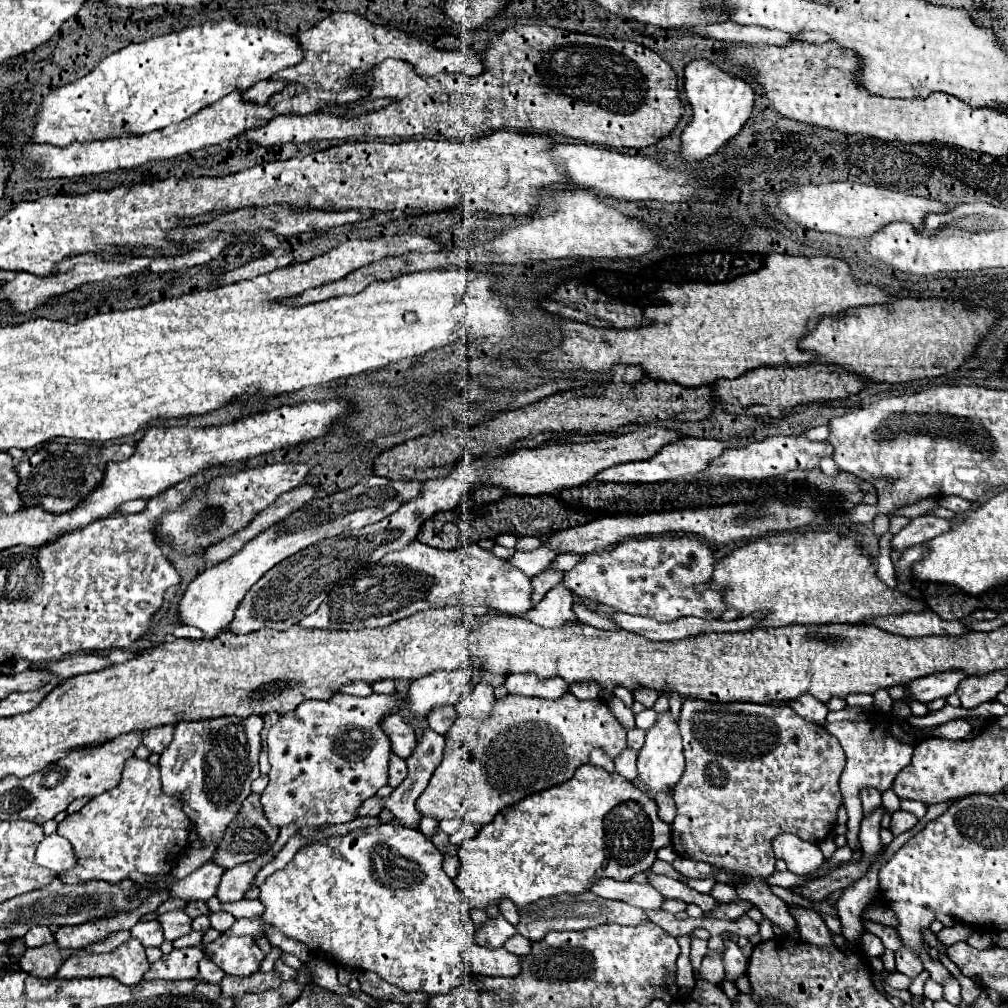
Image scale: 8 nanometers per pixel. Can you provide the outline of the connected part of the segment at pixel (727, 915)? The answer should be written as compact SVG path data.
M733 900L729 904L719 902L719 906L715 910L707 910L703 912L703 918L721 918L721 920L737 920L743 914L747 914L747 910L751 910L753 904L749 900Z

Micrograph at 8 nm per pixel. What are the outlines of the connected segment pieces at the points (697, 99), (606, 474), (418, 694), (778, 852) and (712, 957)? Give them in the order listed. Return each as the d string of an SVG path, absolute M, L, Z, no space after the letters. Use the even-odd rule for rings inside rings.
M695 60L685 68L685 98L693 110L693 116L685 130L681 132L679 162L699 162L715 154L723 144L739 134L753 108L753 90L751 86L727 72L719 70L717 64L709 60Z
M683 438L679 442L673 442L671 446L665 446L659 454L655 454L649 460L643 462L627 462L627 464L619 464L615 468L607 468L603 472L596 475L596 480L614 483L655 483L664 481L681 481L693 480L695 474L699 474L699 470L703 470L703 466L707 466L707 462L711 458L717 458L729 444L719 442L719 440L707 440L707 438Z
M463 666L463 670L443 670L439 674L429 674L419 680L413 680L407 696L409 712L417 718L427 718L433 708L457 706L471 674L471 666Z
M787 832L779 834L773 840L773 852L775 858L783 860L787 864L787 870L795 874L809 874L823 862L823 854L817 844L805 842L799 836Z
M711 950L705 958L703 958L703 964L701 964L701 976L705 980L717 980L717 984L725 978L725 966L723 966L723 950L721 952L715 952Z

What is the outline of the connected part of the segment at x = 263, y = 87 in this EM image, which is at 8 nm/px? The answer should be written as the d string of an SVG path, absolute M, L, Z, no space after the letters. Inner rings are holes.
M263 80L263 82L257 82L255 86L251 86L249 90L245 90L243 94L245 94L247 100L263 104L263 102L267 102L267 98L269 98L271 94L283 90L285 84L287 84L287 82L283 82L283 80Z

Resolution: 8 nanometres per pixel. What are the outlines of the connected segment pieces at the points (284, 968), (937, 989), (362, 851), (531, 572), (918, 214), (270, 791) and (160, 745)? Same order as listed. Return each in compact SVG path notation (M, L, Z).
M281 952L281 956L277 958L275 968L277 968L277 972L281 974L283 981L294 980L297 977L297 970L295 970L295 968L291 968L291 966L287 966L287 964L283 962L283 956L285 956L285 952Z
M929 978L924 984L924 996L932 1001L940 1000L943 998L943 988L939 983Z
M379 824L379 826L357 828L357 830L353 830L353 832L349 832L345 836L329 836L329 838L317 840L317 842L313 842L309 846L303 846L283 870L273 872L259 886L259 890L261 890L259 900L263 902L265 912L261 916L257 916L257 918L239 918L239 920L235 920L235 924L225 932L225 936L251 936L257 942L259 938L267 936L265 928L271 926L271 928L283 932L287 938L295 938L295 940L303 942L311 950L313 956L317 956L317 958L321 958L325 962L333 962L337 966L351 966L355 970L375 972L379 978L383 978L385 982L389 982L393 986L399 986L405 992L447 994L451 988L461 986L465 982L465 976L471 972L463 952L475 944L475 926L471 922L469 906L467 906L463 894L459 894L459 888L455 886L455 882L443 872L441 862L443 862L443 856L433 846L433 842L429 838L425 838L419 830L405 828L405 826L395 826L395 824Z
M541 546L535 550L527 550L527 552L515 552L509 562L515 568L521 568L529 578L535 578L539 572L547 570L547 566L557 558L557 550L549 548L549 546Z
M827 182L827 184L805 184L783 190L777 196L777 208L803 228L829 232L837 236L849 236L849 238L867 238L871 232L883 228L889 222L905 220L911 222L911 226L915 226L917 230L921 230L925 214L945 212L949 206L879 186L867 186L857 182Z
M339 692L329 700L307 700L291 714L281 716L267 736L271 772L269 786L261 794L267 820L279 828L287 824L323 826L353 820L357 806L361 806L363 800L375 796L375 792L387 784L391 744L379 728L379 718L389 712L397 712L397 704L399 700L395 694L371 694L367 698L359 698Z
M159 726L155 730L147 730L147 734L143 736L143 744L147 746L149 752L161 754L167 744L171 744L173 738L173 726Z

